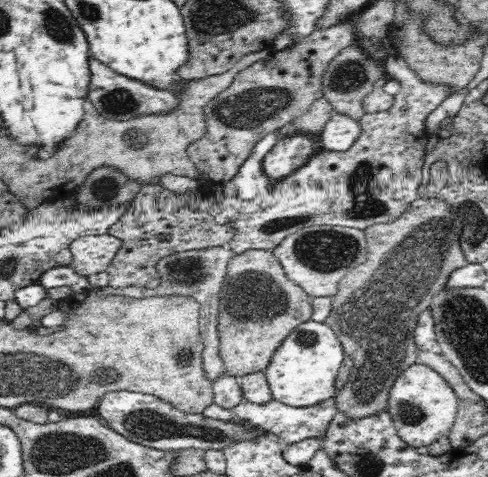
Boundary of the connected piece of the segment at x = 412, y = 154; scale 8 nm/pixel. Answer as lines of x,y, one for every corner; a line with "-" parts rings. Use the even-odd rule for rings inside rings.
389,55
382,64
385,75
400,83
400,90
393,96
393,105
387,111
366,113
359,119
361,133
348,151
333,152
321,148
291,175
276,180
267,195
261,193
249,200
240,199
235,195
225,195
223,184
211,184
211,192
216,203
209,208
209,214
217,224
229,225
234,229
234,236
227,243
227,247
236,254
249,249
272,250
288,235
313,226
337,225
364,231
377,223
389,223
390,220
397,219
409,209
413,201
419,199
418,190
422,184
426,145
430,137
429,132
425,131
425,119
451,93
447,84
423,82
407,62
397,55

